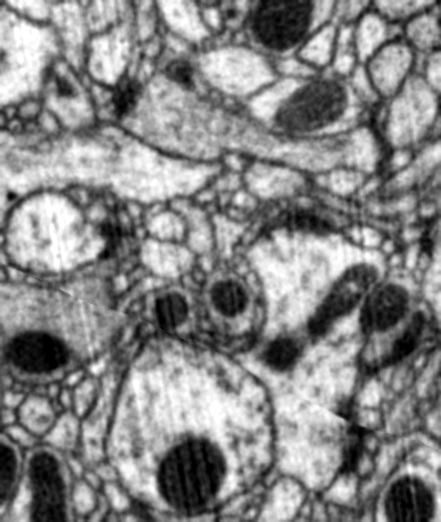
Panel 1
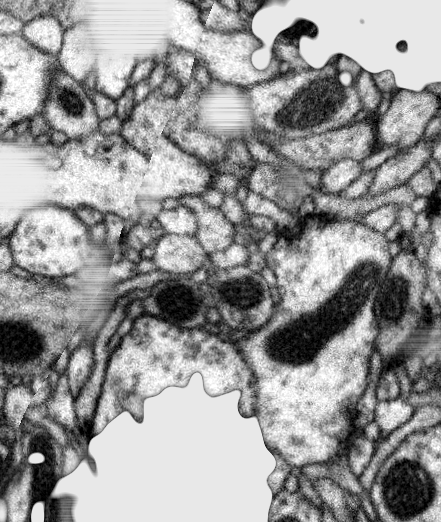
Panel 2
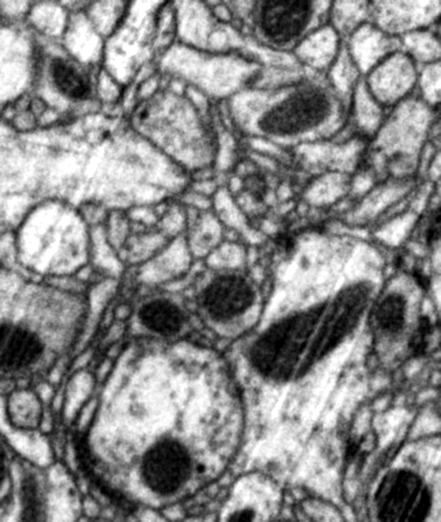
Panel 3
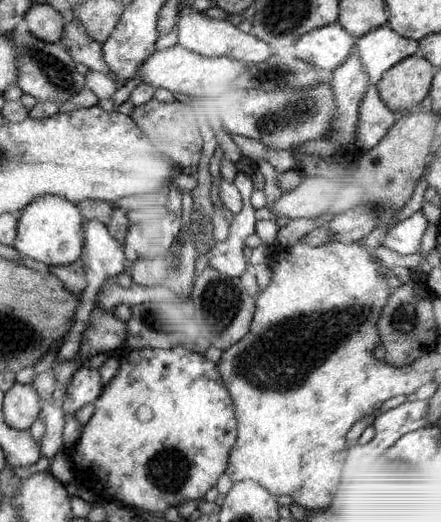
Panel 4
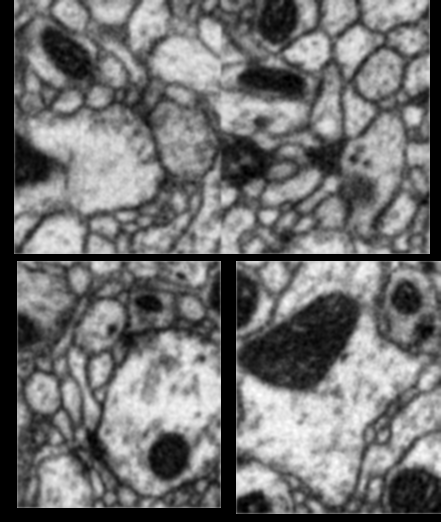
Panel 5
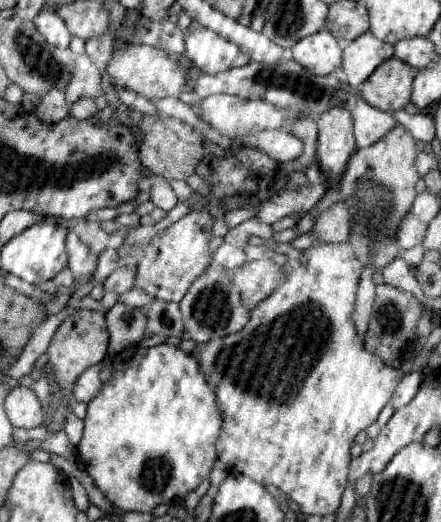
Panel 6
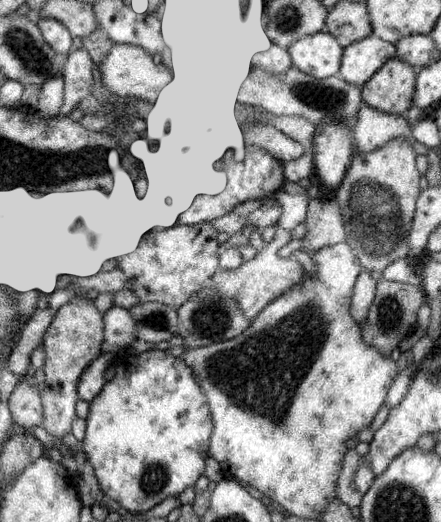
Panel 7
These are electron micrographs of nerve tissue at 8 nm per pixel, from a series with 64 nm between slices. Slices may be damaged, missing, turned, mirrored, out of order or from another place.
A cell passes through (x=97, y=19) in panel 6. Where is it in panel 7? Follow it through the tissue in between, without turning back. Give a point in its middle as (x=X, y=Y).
(x=80, y=19)

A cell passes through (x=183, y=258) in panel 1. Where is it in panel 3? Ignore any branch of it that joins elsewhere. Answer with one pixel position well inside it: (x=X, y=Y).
(x=173, y=261)

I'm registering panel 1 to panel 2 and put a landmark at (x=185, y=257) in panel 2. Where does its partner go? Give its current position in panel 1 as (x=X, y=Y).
(x=167, y=261)

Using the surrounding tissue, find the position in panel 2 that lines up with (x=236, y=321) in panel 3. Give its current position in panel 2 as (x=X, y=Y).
(x=244, y=315)

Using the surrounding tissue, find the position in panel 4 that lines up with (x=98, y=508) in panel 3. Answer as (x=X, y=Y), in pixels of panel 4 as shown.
(x=94, y=511)

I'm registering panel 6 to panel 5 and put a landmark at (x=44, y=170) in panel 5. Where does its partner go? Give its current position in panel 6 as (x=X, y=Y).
(x=30, y=174)

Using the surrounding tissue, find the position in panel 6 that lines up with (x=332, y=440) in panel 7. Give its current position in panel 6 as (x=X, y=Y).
(x=338, y=437)

